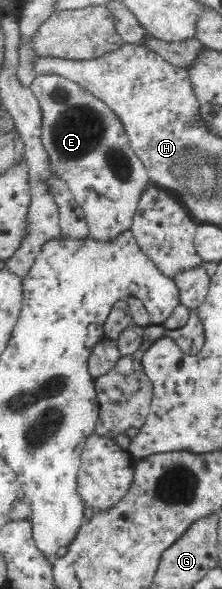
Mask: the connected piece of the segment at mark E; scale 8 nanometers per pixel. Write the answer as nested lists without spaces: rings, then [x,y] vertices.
[[[53,72],[36,74],[29,88],[39,102],[43,116],[41,141],[48,153],[48,165],[66,182],[81,206],[89,226],[89,237],[106,242],[130,229],[140,197],[152,182],[144,163],[132,151],[118,115],[82,85]]]

